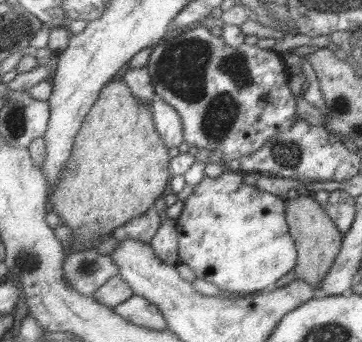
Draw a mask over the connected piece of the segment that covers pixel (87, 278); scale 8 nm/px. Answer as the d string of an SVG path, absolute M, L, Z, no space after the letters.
M95 248L69 249L62 262L62 274L68 285L82 295L93 294L113 276L118 276L120 267L110 255L98 253Z

